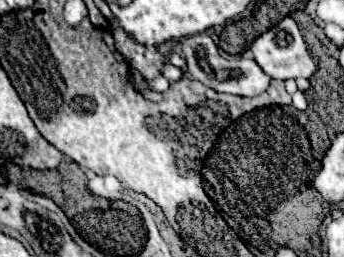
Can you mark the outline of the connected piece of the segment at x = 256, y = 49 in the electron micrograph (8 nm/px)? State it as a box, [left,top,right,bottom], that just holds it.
[251,16,317,80]

